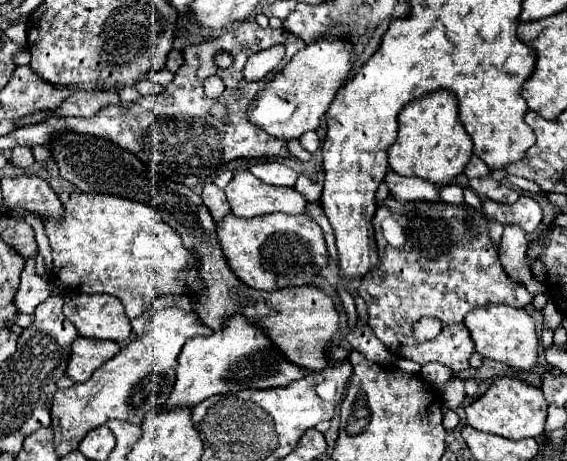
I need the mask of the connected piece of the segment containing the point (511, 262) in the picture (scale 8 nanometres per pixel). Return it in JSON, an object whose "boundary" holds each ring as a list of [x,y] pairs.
{"boundary":[[[507,225],[503,239],[501,239],[501,249],[499,249],[499,261],[503,265],[503,269],[507,271],[507,275],[511,279],[521,281],[527,291],[535,293],[547,293],[545,283],[539,283],[535,279],[535,275],[531,273],[531,267],[527,265],[525,259],[527,253],[527,235],[521,227],[517,225]]]}

